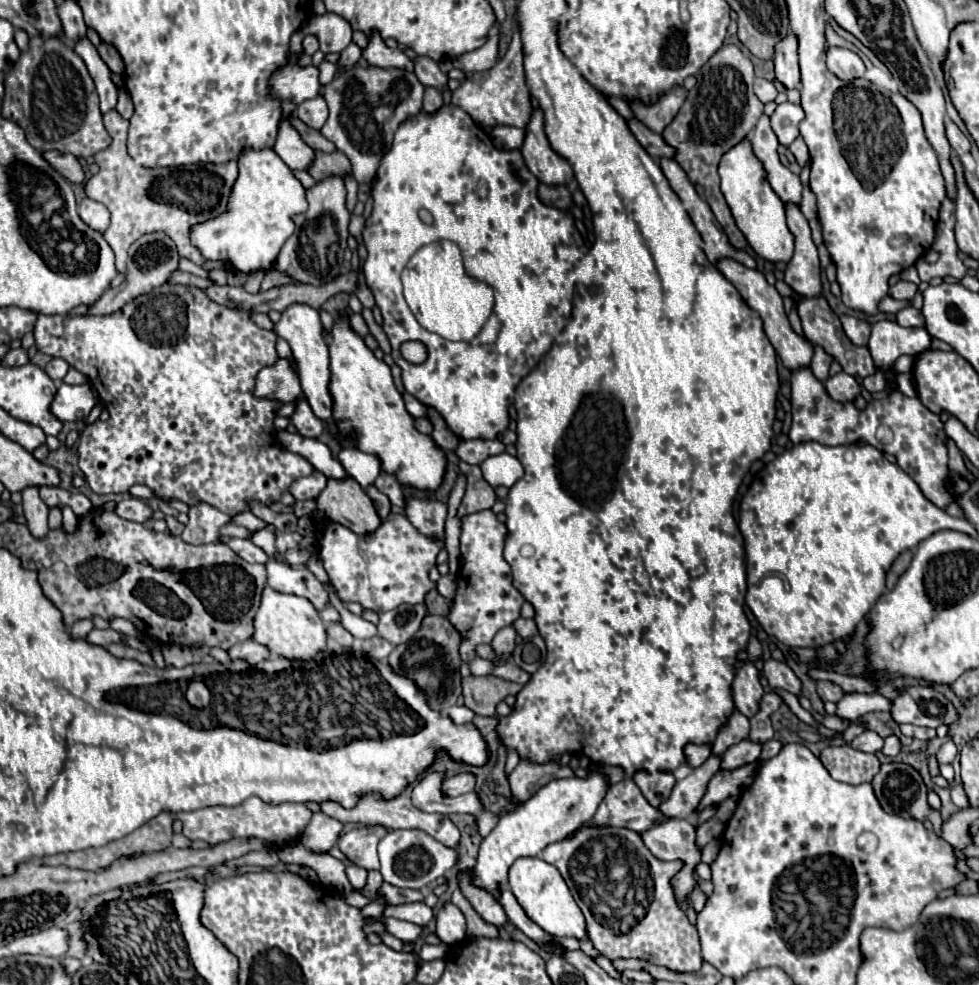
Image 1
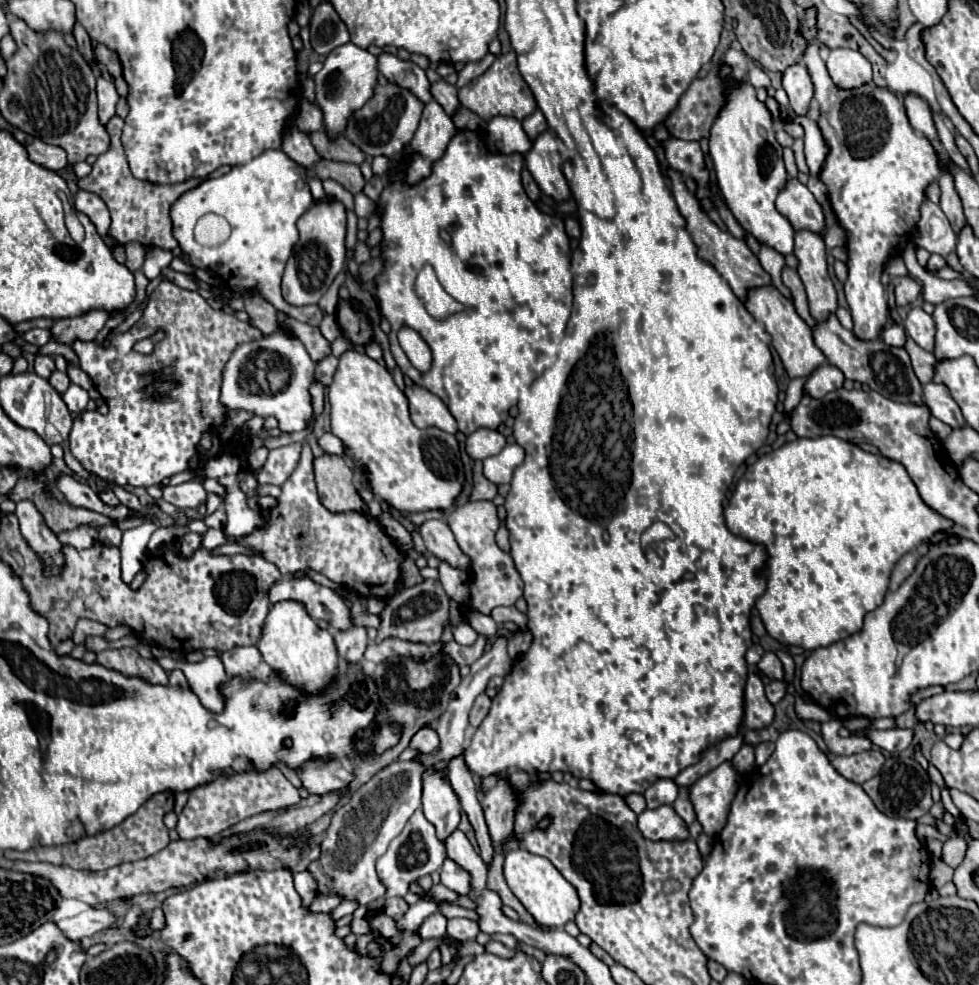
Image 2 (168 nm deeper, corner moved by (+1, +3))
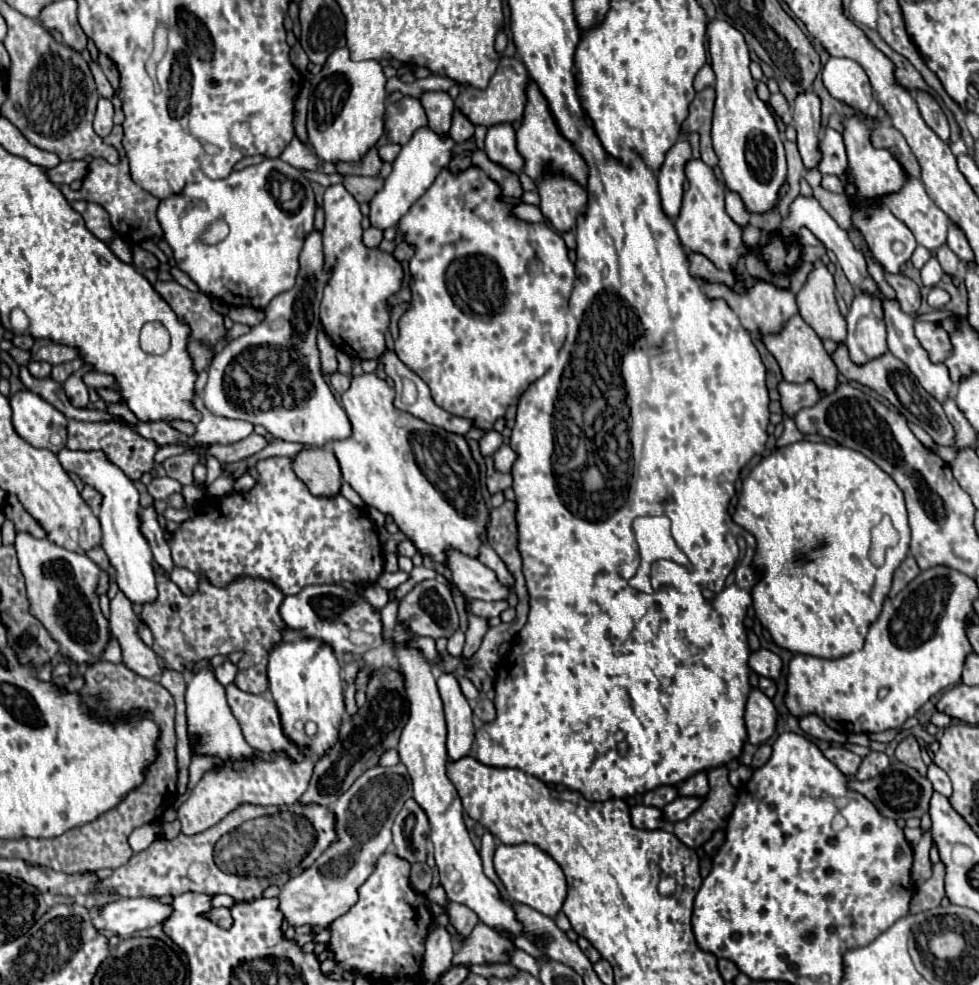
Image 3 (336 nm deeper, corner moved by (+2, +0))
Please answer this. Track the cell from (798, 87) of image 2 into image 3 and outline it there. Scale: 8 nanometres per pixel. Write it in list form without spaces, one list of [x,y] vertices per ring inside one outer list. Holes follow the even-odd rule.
[[[800,93],[794,101],[794,123],[798,131],[798,149],[806,169],[816,169],[820,139],[820,99],[816,93]]]

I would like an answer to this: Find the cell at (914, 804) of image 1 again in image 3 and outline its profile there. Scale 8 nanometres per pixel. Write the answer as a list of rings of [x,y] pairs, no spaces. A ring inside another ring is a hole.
[[[892,761],[890,767],[868,781],[858,781],[858,779],[850,779],[848,787],[860,795],[864,795],[868,801],[874,803],[874,807],[888,819],[910,819],[910,817],[922,817],[928,811],[928,803],[932,797],[932,785],[926,777],[922,777],[918,771],[914,771],[912,767],[900,763],[900,761]]]

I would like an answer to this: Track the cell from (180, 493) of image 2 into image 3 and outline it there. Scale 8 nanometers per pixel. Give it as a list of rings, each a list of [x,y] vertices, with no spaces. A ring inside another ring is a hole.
[[[154,477],[148,485],[146,485],[148,493],[154,497],[154,499],[168,499],[172,493],[180,491],[182,485],[176,481],[176,479],[170,479],[170,477]]]

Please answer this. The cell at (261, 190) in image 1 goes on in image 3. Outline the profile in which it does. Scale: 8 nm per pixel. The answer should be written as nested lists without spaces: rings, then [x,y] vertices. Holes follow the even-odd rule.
[[[264,159],[248,169],[232,171],[224,179],[202,177],[187,183],[184,195],[160,201],[156,216],[168,245],[174,251],[176,265],[198,285],[202,293],[216,297],[226,305],[250,305],[264,309],[276,295],[296,283],[298,255],[306,235],[314,229],[314,213],[316,201],[310,181],[298,169],[280,159]],[[276,173],[282,173],[304,187],[306,197],[296,213],[282,211],[274,201],[268,181]],[[192,203],[202,203],[204,207],[196,207]],[[240,211],[242,221],[236,219]],[[220,219],[230,227],[228,237],[216,245],[202,243],[202,233]]]

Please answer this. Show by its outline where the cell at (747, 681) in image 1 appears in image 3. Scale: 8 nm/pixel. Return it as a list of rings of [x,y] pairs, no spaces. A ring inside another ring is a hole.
[[[752,689],[746,703],[746,729],[748,741],[760,745],[768,741],[774,733],[776,709],[772,699],[768,699],[760,689]]]

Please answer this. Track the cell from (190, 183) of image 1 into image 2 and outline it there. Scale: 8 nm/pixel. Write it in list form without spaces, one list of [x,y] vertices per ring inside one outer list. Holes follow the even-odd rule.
[[[113,116],[107,122],[107,132],[111,136],[111,146],[105,154],[101,154],[89,176],[79,180],[79,188],[87,190],[87,192],[95,192],[97,196],[103,198],[103,202],[107,204],[109,212],[111,212],[111,228],[109,228],[109,236],[115,244],[125,246],[127,242],[141,242],[141,244],[149,244],[161,250],[173,250],[179,246],[179,242],[173,238],[173,224],[171,224],[171,204],[175,204],[175,200],[179,200],[183,196],[183,192],[189,192],[197,186],[203,184],[203,180],[211,180],[211,178],[219,178],[225,172],[229,172],[229,166],[221,166],[217,168],[213,174],[205,176],[205,178],[191,178],[179,184],[151,184],[147,180],[137,180],[127,164],[127,156],[123,152],[121,146],[121,130],[123,130],[123,120],[119,116]]]

